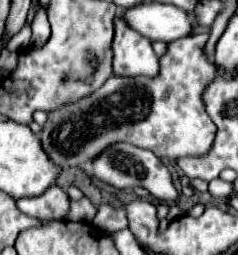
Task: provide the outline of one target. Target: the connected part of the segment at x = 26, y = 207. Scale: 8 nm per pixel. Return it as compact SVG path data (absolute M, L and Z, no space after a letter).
M52 184L40 196L16 200L16 206L22 214L40 218L40 220L58 220L58 218L66 216L68 204L70 204L70 198L58 184Z

